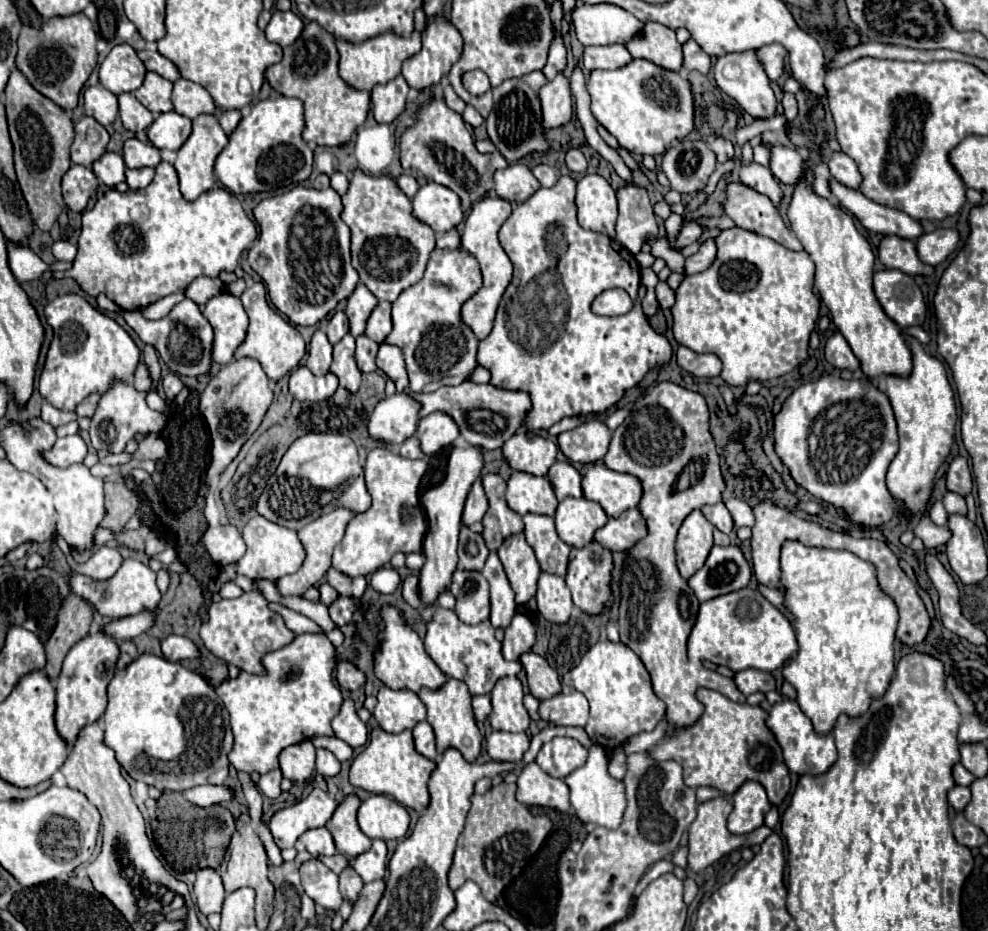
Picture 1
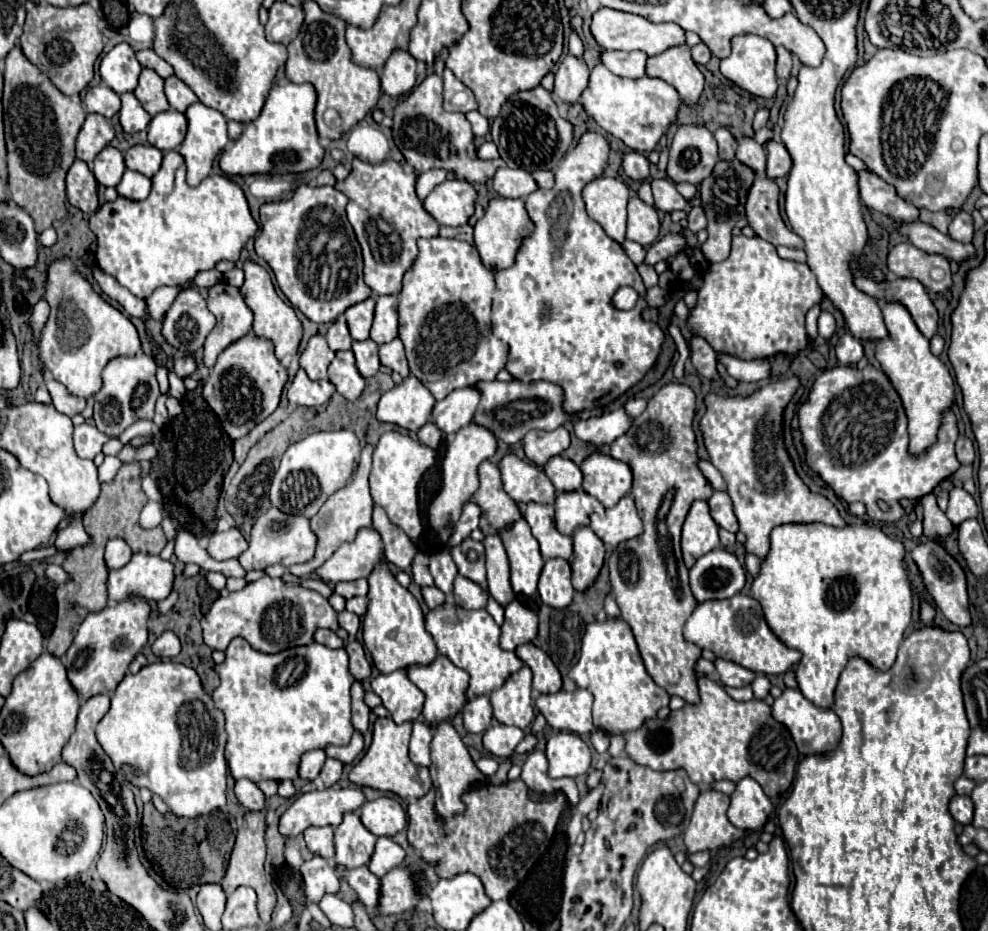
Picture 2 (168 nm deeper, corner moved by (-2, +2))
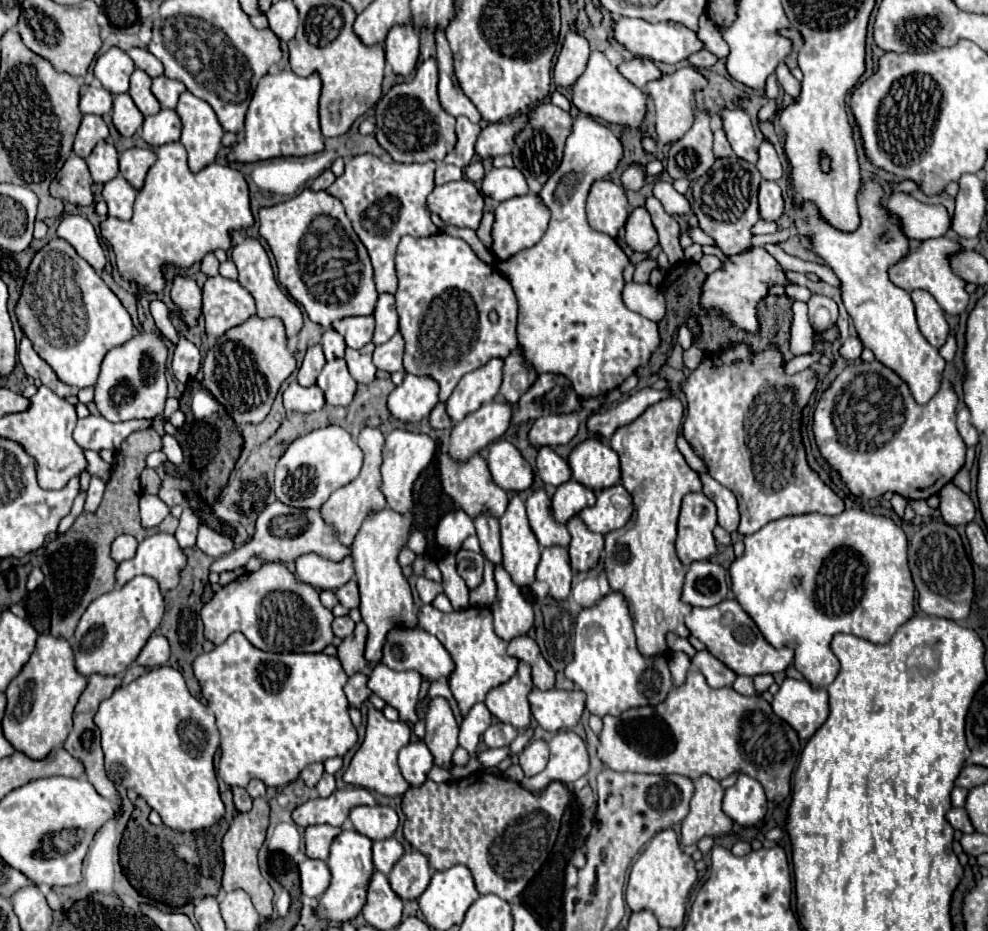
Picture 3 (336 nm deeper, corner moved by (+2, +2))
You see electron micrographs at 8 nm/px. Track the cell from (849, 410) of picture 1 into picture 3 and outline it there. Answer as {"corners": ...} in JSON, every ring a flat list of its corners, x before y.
{"corners":[[878,360,848,364,822,394,816,406,814,436,820,446,820,454,840,472,844,484,854,496,878,498,890,490,908,500,926,500,952,482,952,478,964,466,966,444,956,430,956,406,958,396,946,378,942,378,940,390,930,398,930,402,916,404,908,384]]}

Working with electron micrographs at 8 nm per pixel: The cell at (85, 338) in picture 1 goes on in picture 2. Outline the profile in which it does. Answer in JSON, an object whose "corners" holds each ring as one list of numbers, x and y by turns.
{"corners":[[56,260,48,268,48,288,46,288,44,296,50,304,50,316,48,316,48,322,42,330,42,338,40,338,40,344,38,344,40,370,50,372,54,376,54,380,64,384,66,390,72,396,90,398,102,388,102,370,112,358,116,358,116,356,136,356,140,352,138,332,136,332,134,324,120,310,112,308,108,302,104,302,92,290,88,280,84,280,84,276,78,274,72,268,70,260]]}

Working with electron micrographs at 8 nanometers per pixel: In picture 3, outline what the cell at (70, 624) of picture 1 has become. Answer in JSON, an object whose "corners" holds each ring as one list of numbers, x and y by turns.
{"corners":[[154,428,132,432,116,452,116,466,108,480,104,500,96,512,82,512,72,528,64,534,56,534,44,546,44,588,50,596,52,606,52,634,72,638,82,614,88,604,96,600,100,594,106,594,116,586,116,568,118,564,110,558,110,546,116,536,132,534,132,536,148,536,156,532,174,534,178,528,178,518,168,514,160,526,142,528,138,514,138,498,140,498,140,474,146,468,146,456,154,450,162,450,162,438]]}

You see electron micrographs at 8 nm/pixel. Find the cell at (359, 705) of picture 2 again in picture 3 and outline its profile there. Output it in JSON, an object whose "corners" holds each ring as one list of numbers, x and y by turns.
{"corners":[[356,672,356,674,352,674,348,678,348,682,344,686,344,692,346,692,348,702,352,706,356,706,356,708,360,708,362,702,372,694,372,690,366,686,366,682,368,682,368,676,362,674,362,672]]}

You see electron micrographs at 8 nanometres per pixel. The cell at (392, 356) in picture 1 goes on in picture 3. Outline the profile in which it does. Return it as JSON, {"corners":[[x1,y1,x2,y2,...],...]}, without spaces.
{"corners":[[396,334,386,344,376,346,374,364,378,370,384,370,384,372,404,372,402,354,404,354,404,338,402,334]]}

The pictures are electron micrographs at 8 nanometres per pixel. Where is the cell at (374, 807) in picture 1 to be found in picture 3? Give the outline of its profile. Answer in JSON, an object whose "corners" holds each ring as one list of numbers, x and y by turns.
{"corners":[[356,806,350,810,348,822,370,840,384,840,398,828,398,814,390,806]]}

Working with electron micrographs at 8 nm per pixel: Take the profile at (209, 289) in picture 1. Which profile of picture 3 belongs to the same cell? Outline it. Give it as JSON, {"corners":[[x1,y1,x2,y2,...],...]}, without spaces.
{"corners":[[210,252,210,254,204,256,204,260,202,260,202,272,206,276,216,276,218,274,218,266,220,266,220,262,216,260,214,252]]}

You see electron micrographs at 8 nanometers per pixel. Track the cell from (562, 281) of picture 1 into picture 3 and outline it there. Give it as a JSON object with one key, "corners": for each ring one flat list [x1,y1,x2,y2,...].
{"corners":[[580,114,572,120,570,134,566,138,564,160,556,174,540,190,540,198,550,208,552,218,544,238,532,246,500,262,500,272,512,282,518,298,518,342,524,346,524,358,536,366,536,372,564,374,572,380,574,390,580,398,596,398,618,388,636,368,644,366,650,354,658,348,658,324,632,312,622,302,624,278,622,272,628,266,628,256,616,244,614,238,596,232,586,220,586,196,596,180,602,180,624,156,624,146,620,138,610,130,610,126]]}

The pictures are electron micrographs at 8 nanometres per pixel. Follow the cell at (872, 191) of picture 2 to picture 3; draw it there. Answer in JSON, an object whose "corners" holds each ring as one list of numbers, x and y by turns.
{"corners":[[894,192,886,206,900,218,904,234,918,242,944,236,952,224,950,214,942,204,922,204,904,192]]}

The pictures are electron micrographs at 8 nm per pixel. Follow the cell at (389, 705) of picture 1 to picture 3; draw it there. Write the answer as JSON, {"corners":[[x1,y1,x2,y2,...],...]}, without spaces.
{"corners":[[378,664,368,680,368,688,378,694,388,706,394,706,400,712,400,718,406,722,416,723,417,714,414,706,418,702,422,676,416,670,396,672,384,664]]}

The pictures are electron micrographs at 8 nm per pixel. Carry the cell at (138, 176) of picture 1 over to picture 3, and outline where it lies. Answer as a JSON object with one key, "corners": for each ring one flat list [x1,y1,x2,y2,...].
{"corners":[[116,176,114,180,106,182,104,190,102,190,102,198,108,204,108,216,120,218,120,220,132,218,136,190,132,190,132,186,128,186,128,182,124,182,124,178]]}

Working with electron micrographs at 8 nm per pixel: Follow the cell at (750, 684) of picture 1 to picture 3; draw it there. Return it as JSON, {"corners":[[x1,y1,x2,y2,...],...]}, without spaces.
{"corners":[[708,650,696,652,692,658,692,664,704,674,706,682,712,688,732,686,732,682,736,680,736,674,732,674,732,670,728,670,720,660,716,660,712,654,708,654]]}

